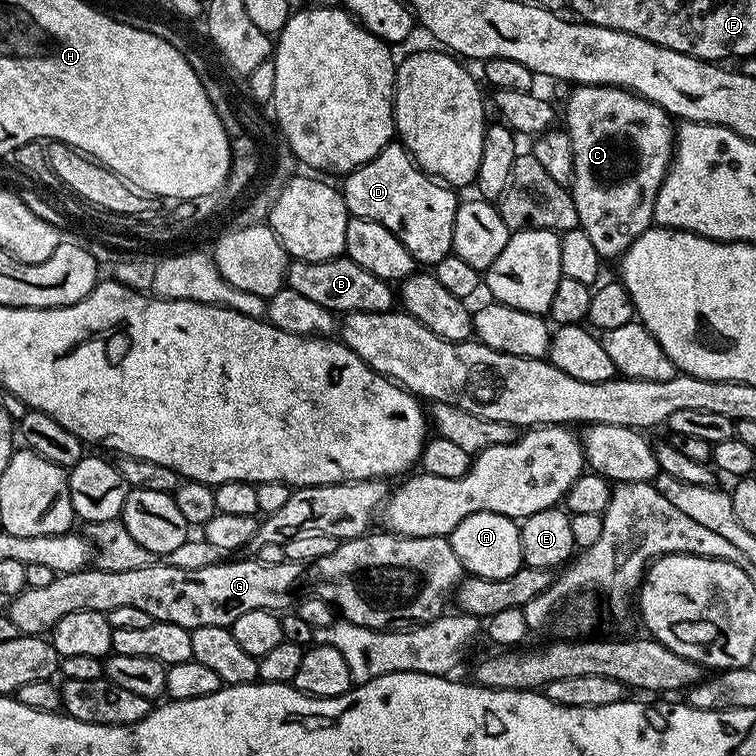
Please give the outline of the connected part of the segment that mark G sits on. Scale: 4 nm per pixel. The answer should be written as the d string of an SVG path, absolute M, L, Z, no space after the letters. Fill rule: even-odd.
M380 530L377 536L373 534L365 534L354 538L353 540L346 540L337 543L334 554L326 554L326 558L318 558L313 560L311 564L294 564L290 560L284 560L281 564L268 565L266 562L260 562L255 558L249 560L236 560L240 558L228 558L225 562L217 562L212 565L202 566L201 569L178 569L176 566L160 566L150 565L142 569L112 571L104 570L95 566L89 566L78 570L77 572L61 572L54 578L54 582L49 582L47 586L34 586L33 588L27 587L24 591L11 597L8 608L8 620L13 624L15 631L21 636L44 636L51 633L52 627L61 620L66 618L66 614L75 614L77 610L94 610L95 612L108 613L110 610L118 610L118 606L135 606L137 610L146 610L146 614L150 614L152 620L161 620L162 622L174 622L174 626L182 626L186 629L201 628L202 626L218 626L219 628L231 629L234 623L241 614L247 614L249 610L270 610L274 613L279 613L281 610L288 610L293 607L301 598L311 594L322 598L331 604L333 609L343 619L354 622L358 626L366 626L367 628L382 628L387 629L389 626L395 625L397 622L427 622L435 620L437 616L445 611L444 603L449 603L450 597L456 591L456 585L460 583L462 577L465 575L464 567L460 565L458 554L454 554L452 549L451 539L443 536L431 536L430 538L410 538L409 536L394 536L387 530Z

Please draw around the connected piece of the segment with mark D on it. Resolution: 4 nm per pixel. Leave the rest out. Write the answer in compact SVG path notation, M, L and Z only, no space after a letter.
M387 144L373 160L347 173L343 180L344 205L349 213L386 226L421 265L434 266L451 253L457 193L423 172L403 144Z

